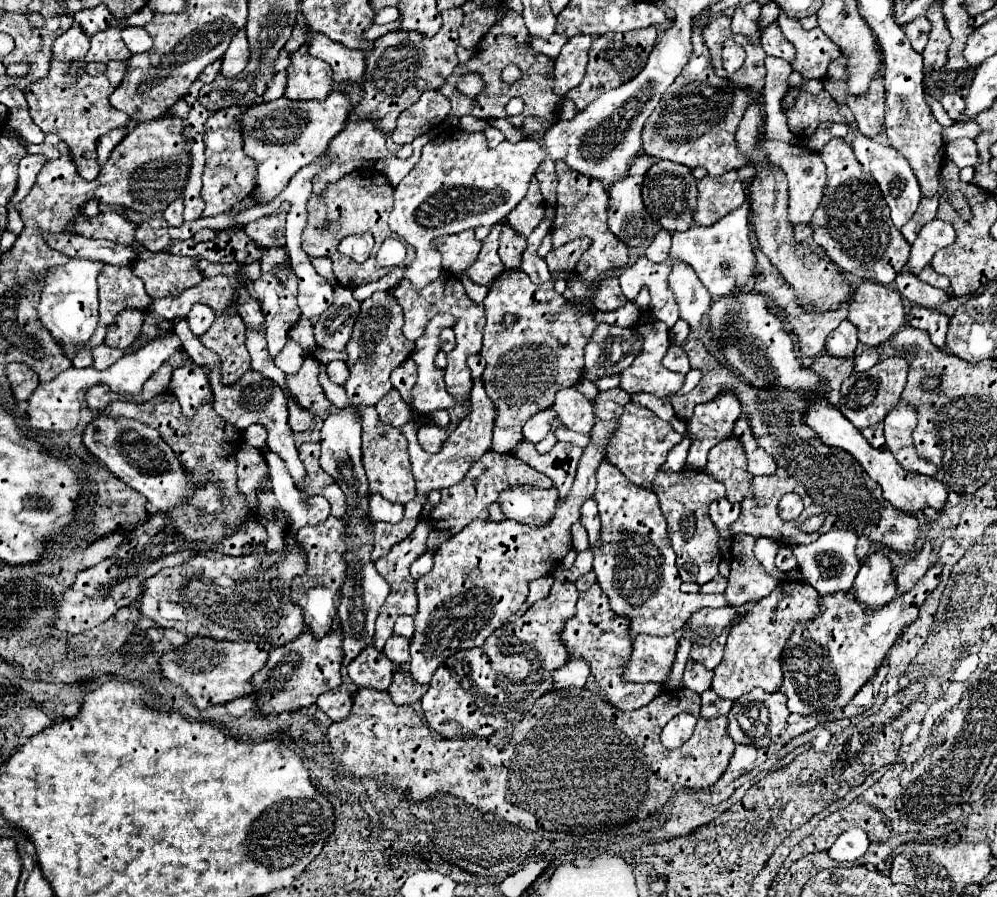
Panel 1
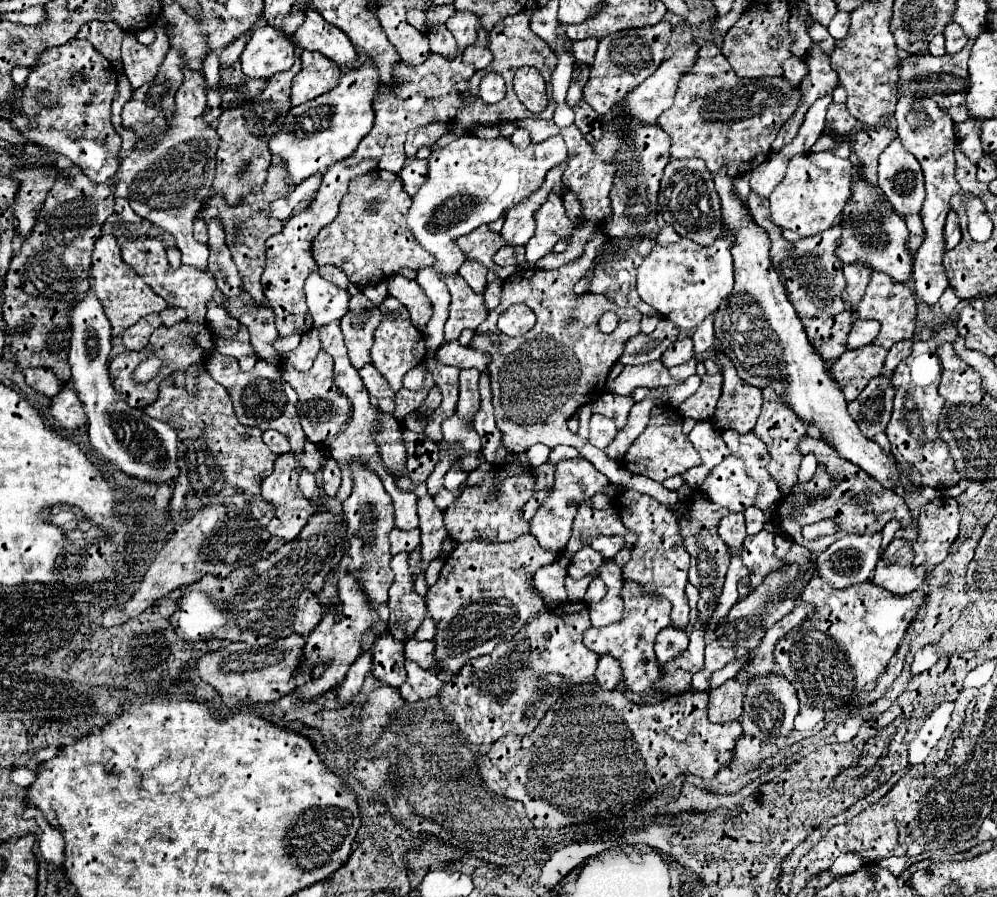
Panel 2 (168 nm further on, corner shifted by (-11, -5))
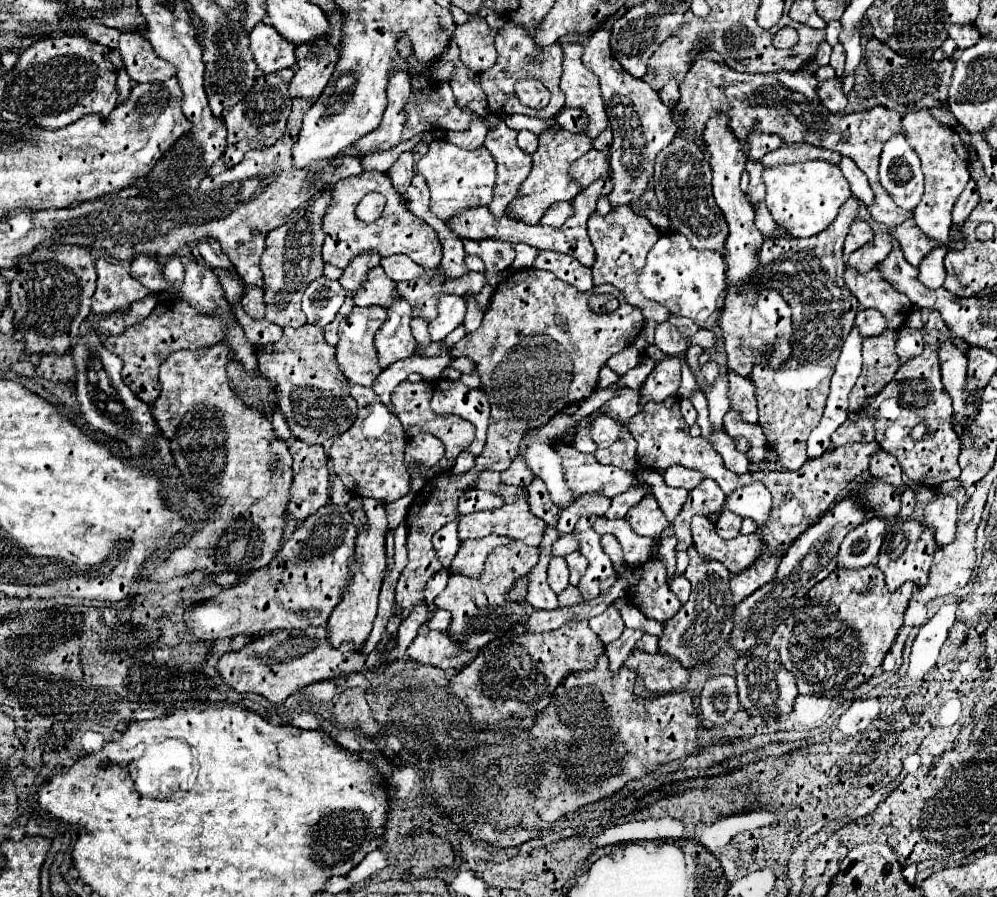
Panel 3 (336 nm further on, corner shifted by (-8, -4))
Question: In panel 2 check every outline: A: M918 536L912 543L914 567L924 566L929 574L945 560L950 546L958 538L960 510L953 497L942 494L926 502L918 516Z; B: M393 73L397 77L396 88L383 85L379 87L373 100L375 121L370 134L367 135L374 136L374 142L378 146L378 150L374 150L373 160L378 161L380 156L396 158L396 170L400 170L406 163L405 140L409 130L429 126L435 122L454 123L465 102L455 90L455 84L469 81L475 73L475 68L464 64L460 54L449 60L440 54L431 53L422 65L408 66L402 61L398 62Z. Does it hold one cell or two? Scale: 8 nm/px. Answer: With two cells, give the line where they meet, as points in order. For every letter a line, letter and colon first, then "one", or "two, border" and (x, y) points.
A: one
B: one

